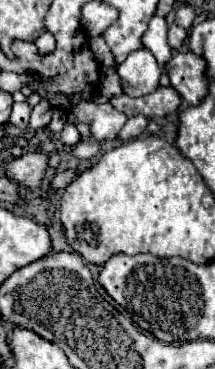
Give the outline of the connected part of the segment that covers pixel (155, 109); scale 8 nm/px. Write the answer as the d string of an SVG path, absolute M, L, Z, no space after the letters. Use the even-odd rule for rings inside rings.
M160 87L158 91L132 99L128 95L118 95L110 97L110 103L114 109L126 113L128 117L132 115L146 115L146 117L164 117L172 111L178 109L180 105L180 95L172 87Z

